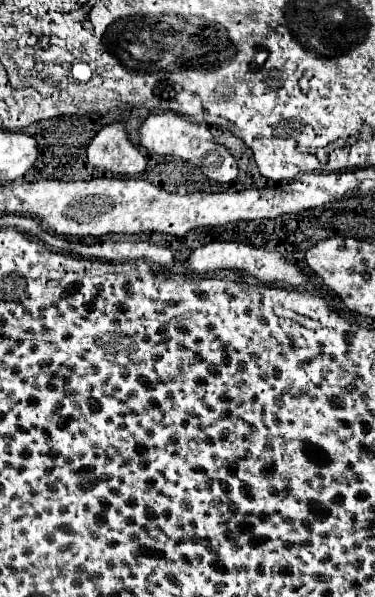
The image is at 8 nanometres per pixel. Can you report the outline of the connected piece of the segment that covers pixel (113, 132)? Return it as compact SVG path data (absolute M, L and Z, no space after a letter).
M114 121L106 125L88 147L88 161L92 167L112 173L136 177L146 169L146 157L126 133L126 125Z

